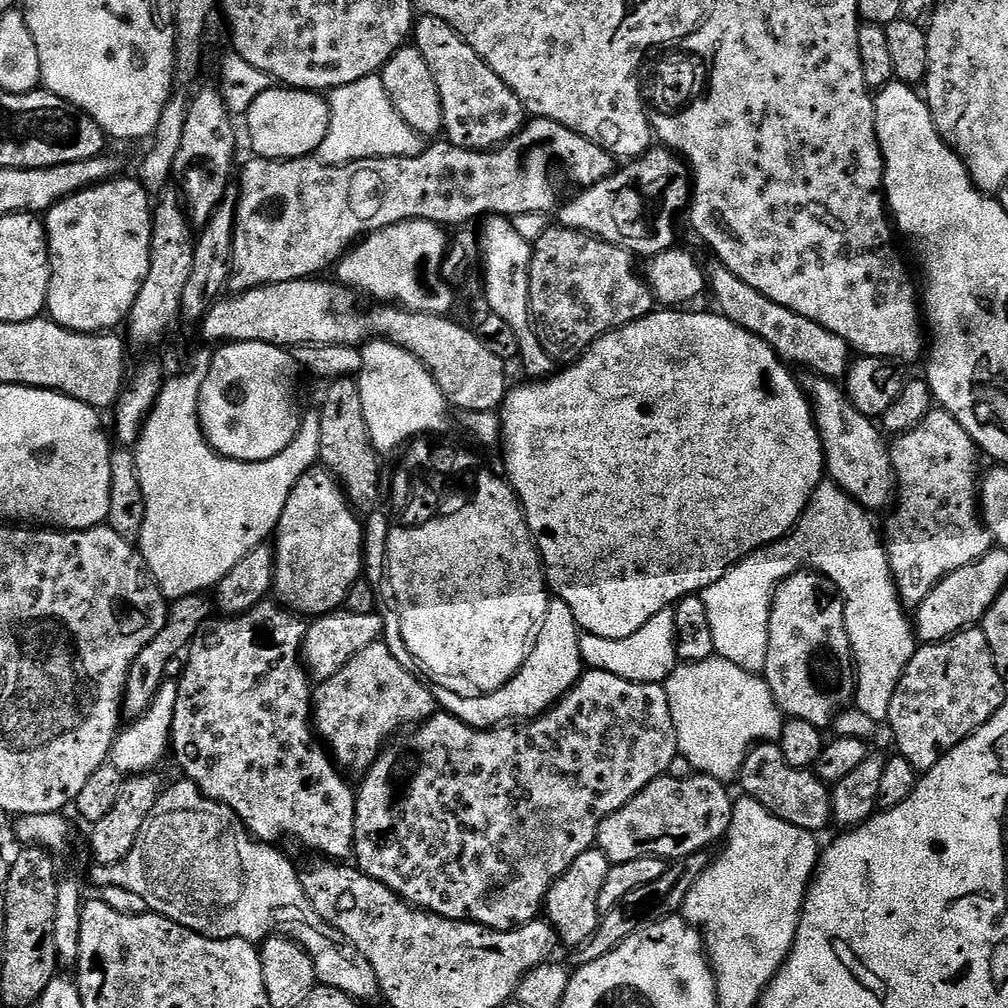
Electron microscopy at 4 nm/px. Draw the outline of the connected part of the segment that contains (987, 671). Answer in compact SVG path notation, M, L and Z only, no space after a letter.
M983 627L965 628L949 640L917 647L894 690L894 698L890 698L886 724L892 727L892 736L896 739L895 751L904 756L917 773L928 772L940 761L943 753L957 748L967 736L975 734L1005 704L1004 688L1006 682L994 666Z

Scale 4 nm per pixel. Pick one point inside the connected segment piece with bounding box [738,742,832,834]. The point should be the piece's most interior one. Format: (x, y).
(796, 795)

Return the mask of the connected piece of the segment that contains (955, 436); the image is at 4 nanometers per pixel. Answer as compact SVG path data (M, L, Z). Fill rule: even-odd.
M943 410L928 412L918 426L909 432L899 433L891 441L890 451L897 489L894 493L894 507L891 509L892 517L888 520L888 536L886 532L888 566L901 605L915 606L924 601L926 594L930 594L939 580L954 570L962 570L962 566L970 566L970 562L982 558L982 554L993 547L992 533L982 519L982 509L978 503L982 456L970 434L966 434L962 425Z

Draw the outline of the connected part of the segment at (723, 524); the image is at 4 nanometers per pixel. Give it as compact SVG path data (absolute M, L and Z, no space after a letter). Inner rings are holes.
M653 310L648 316L640 320L630 322L621 328L614 328L595 340L588 351L580 357L579 360L561 367L555 374L543 379L523 382L517 386L509 387L508 395L504 397L504 403L500 405L500 438L502 449L504 448L504 468L506 479L511 484L512 489L516 491L516 497L520 499L520 507L524 509L524 520L528 523L528 529L532 531L532 539L536 541L536 550L540 554L540 563L544 565L544 579L555 599L566 602L570 606L570 614L574 614L577 629L581 633L597 636L598 638L630 638L634 630L642 630L654 614L658 614L663 608L672 608L683 596L695 596L704 591L714 582L718 582L724 575L733 568L733 566L744 560L751 552L758 551L766 544L773 544L775 540L783 540L797 522L800 521L800 515L804 512L804 507L810 502L814 490L825 479L826 469L824 467L824 447L820 441L820 435L816 429L816 419L812 416L812 405L808 402L808 397L804 395L804 389L799 379L792 377L793 369L785 364L776 351L762 338L742 330L742 326L734 326L725 318L712 312L688 312L692 310Z

